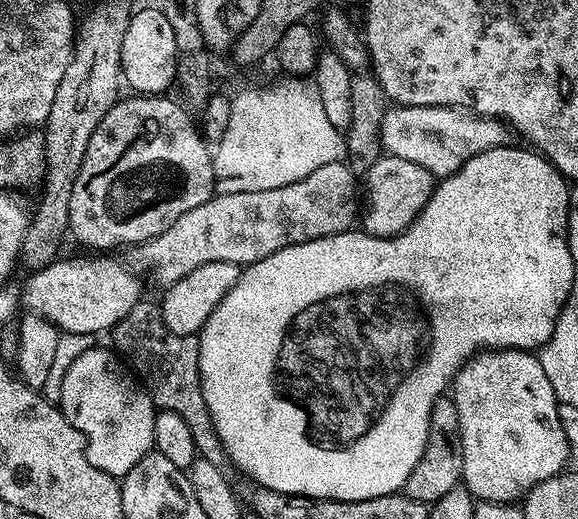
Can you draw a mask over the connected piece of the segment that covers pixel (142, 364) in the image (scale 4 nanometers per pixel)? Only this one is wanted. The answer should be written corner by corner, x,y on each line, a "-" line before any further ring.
142,302
127,313
111,329
112,347
118,357
129,359
128,367
142,388
153,399
154,408
162,412
179,414
191,426
191,438
197,447
197,455
217,465
224,465
227,457
215,434
209,413
205,411
203,392
197,374
197,336
171,334
161,320
161,309
156,303

